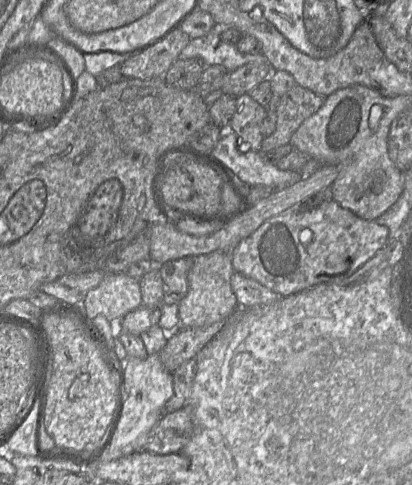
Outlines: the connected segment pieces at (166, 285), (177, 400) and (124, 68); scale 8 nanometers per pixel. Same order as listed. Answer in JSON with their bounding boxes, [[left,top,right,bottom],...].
[[157,258,194,305],[163,359,196,415],[120,27,190,79]]

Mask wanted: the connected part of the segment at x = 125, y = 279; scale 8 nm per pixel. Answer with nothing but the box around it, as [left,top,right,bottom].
[81,272,141,324]

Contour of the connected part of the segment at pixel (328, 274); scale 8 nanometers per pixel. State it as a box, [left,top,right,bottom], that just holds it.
[231,200,386,297]

